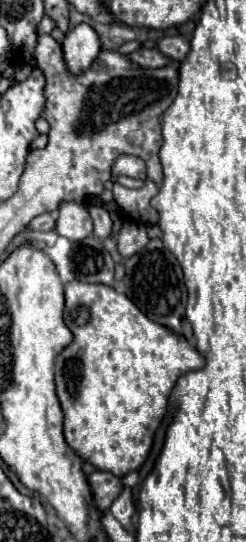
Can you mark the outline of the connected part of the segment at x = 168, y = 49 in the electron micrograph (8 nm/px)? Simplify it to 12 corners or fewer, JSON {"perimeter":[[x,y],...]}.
{"perimeter":[[164,36],[158,50],[174,62],[190,52],[190,42],[182,36]]}

